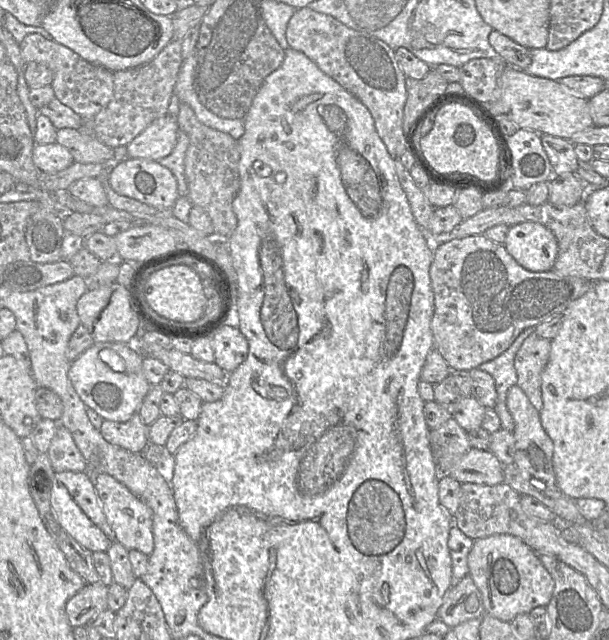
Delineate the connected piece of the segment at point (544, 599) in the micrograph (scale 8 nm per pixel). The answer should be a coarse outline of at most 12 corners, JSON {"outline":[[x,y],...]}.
{"outline":[[520,538],[474,540],[469,575],[486,614],[511,622],[555,582]]}

